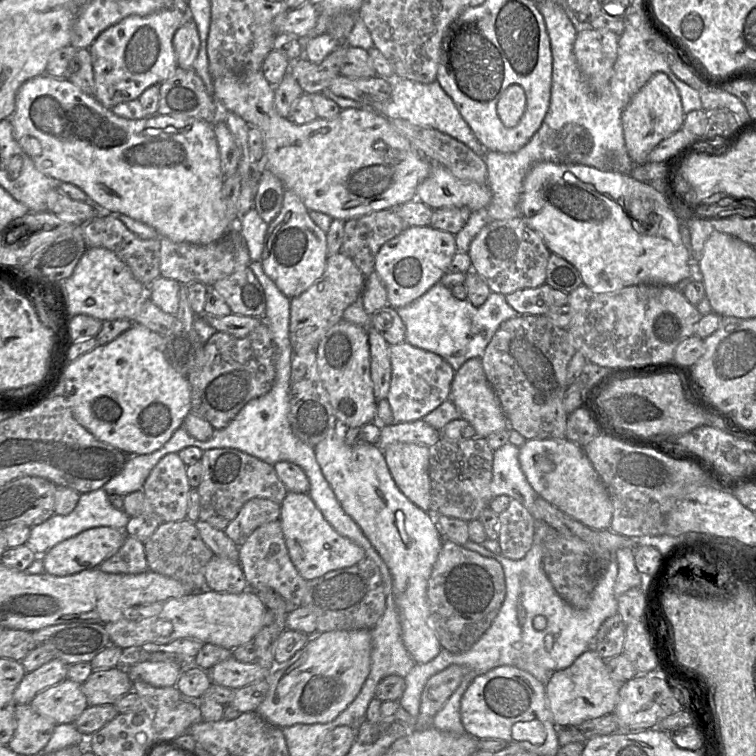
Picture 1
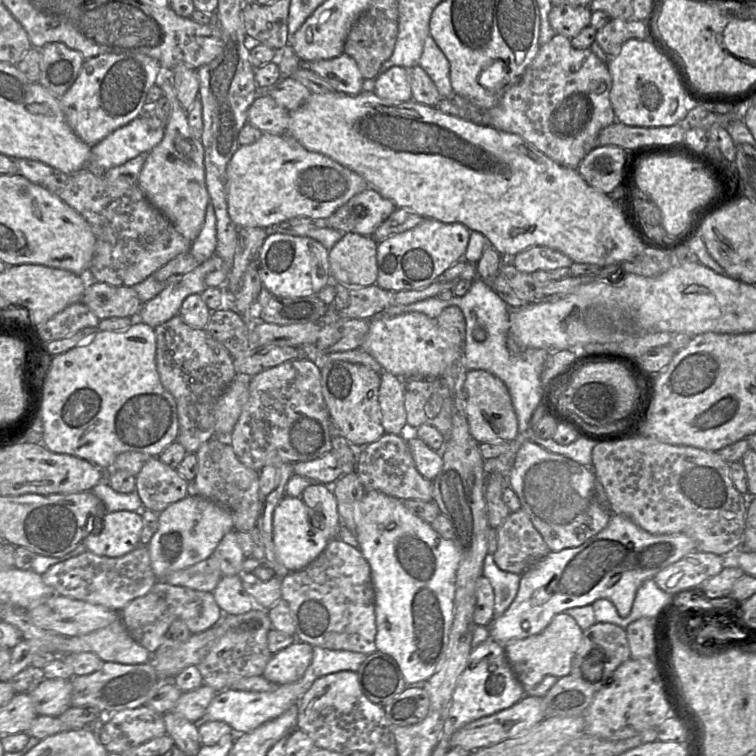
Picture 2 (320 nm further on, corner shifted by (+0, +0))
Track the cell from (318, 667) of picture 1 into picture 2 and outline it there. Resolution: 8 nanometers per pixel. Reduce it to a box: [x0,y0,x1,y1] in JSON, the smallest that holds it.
[204,667,316,735]

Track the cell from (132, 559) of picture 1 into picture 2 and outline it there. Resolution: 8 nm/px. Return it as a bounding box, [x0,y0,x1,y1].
[41,544,158,612]

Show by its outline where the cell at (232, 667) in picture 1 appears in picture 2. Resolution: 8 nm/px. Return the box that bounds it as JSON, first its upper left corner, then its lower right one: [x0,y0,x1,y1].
[262,640,313,685]

